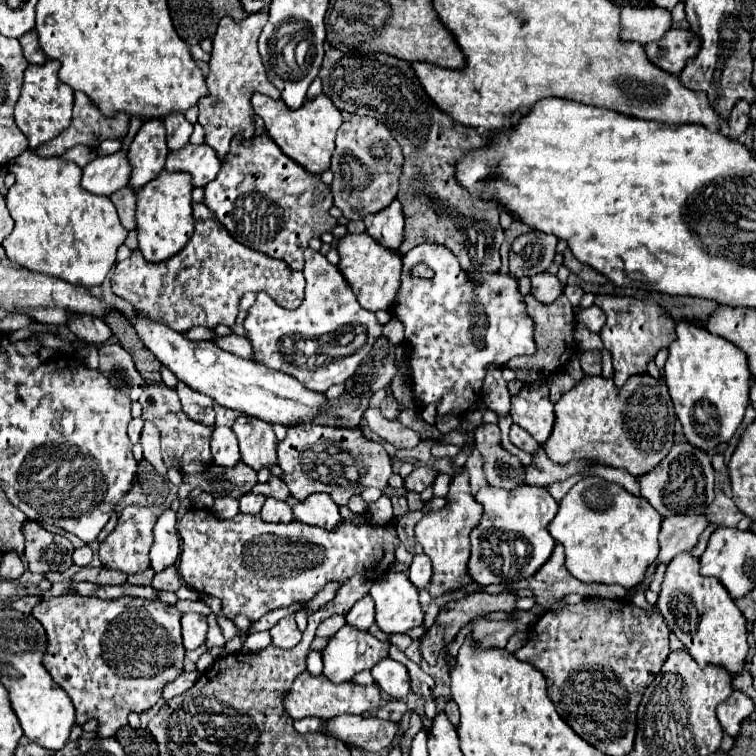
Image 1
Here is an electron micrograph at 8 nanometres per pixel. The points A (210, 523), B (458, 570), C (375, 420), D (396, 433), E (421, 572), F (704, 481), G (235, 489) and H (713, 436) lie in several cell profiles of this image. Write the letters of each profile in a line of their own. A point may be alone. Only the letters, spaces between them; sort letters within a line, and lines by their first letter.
A
B
C D
E
F
G
H

